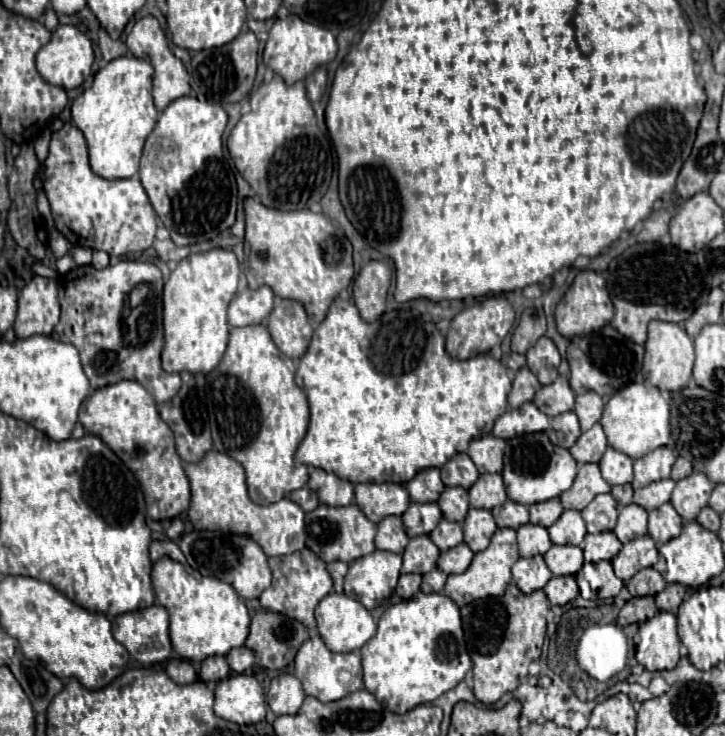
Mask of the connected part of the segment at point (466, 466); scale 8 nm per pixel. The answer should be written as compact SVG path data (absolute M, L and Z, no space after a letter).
M468 453L454 455L440 471L446 487L464 487L464 489L470 489L480 475Z

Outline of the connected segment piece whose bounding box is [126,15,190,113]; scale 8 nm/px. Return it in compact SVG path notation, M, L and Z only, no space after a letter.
M150 15L150 17L144 17L144 19L136 21L136 25L132 27L132 33L128 35L126 43L128 43L128 49L132 51L134 57L148 59L152 63L152 67L154 67L152 97L154 97L154 105L156 105L158 113L164 111L166 105L170 105L174 99L184 97L184 95L190 93L190 75L188 75L186 67L184 67L184 63L178 57L174 57L174 53L170 51L166 35L164 35L164 31L162 31L156 17Z

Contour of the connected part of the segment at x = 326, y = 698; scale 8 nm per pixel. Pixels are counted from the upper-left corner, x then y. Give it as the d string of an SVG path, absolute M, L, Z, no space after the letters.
M312 635L296 655L296 671L294 675L302 681L304 693L316 697L322 703L344 699L346 695L362 689L362 665L358 653L334 653L330 651L320 635Z

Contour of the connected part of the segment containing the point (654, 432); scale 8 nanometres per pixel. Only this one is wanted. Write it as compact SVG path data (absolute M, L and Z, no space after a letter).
M632 383L620 389L604 407L602 427L608 437L608 445L626 453L630 459L648 455L650 451L668 445L670 441L670 405L664 395L646 383Z

